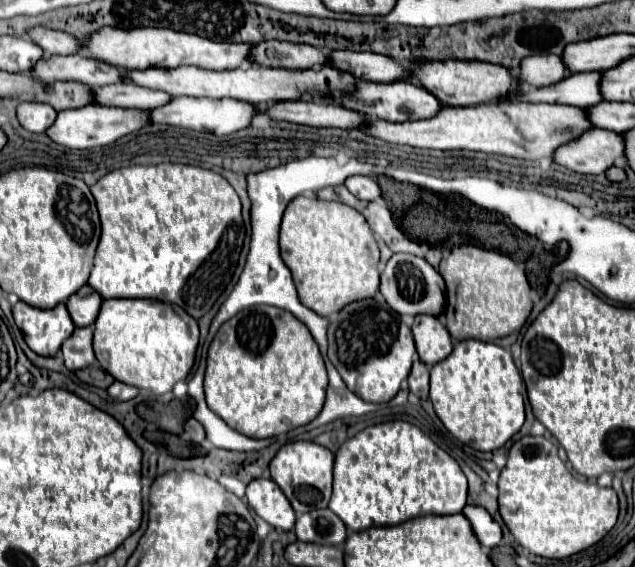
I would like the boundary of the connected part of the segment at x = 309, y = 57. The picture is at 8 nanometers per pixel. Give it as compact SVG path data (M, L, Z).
M264 41L252 47L256 65L262 67L284 67L284 69L310 69L314 65L328 65L326 53L312 45L288 43L288 41Z

